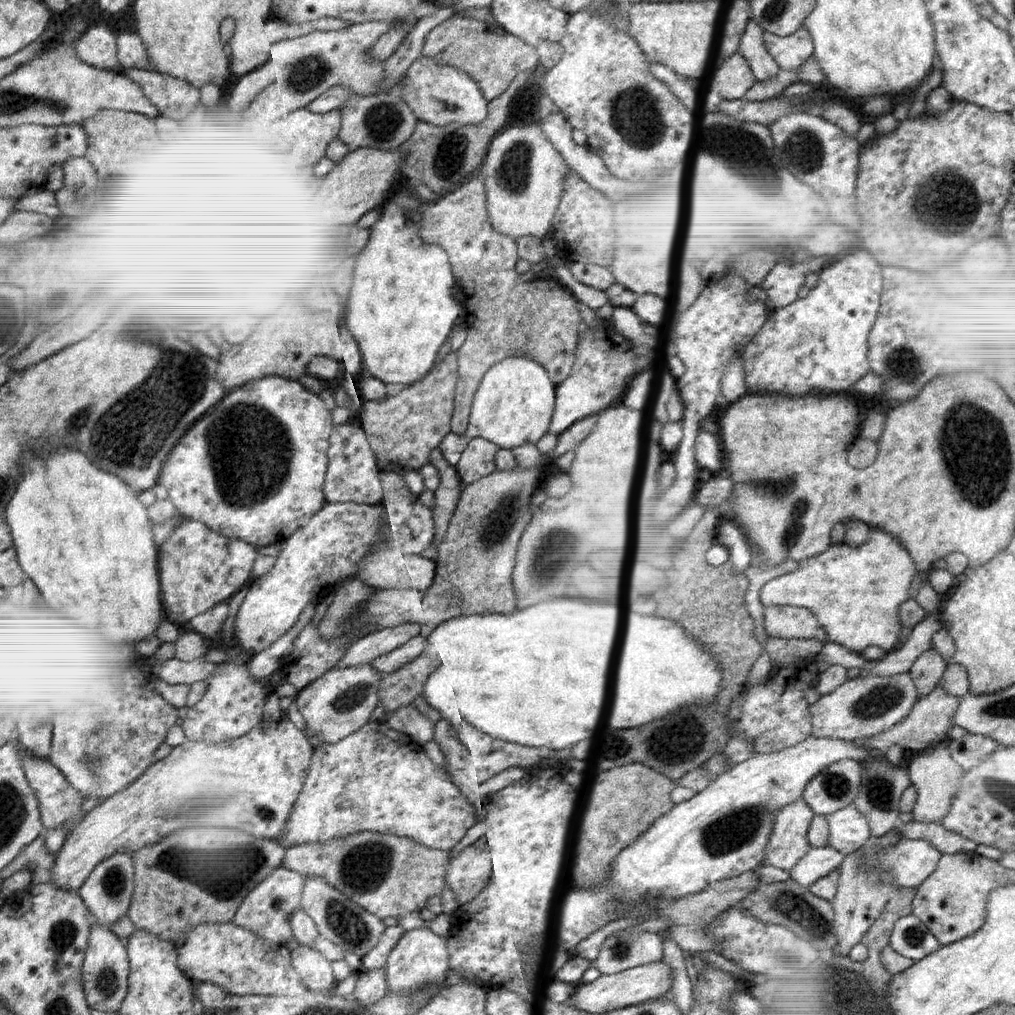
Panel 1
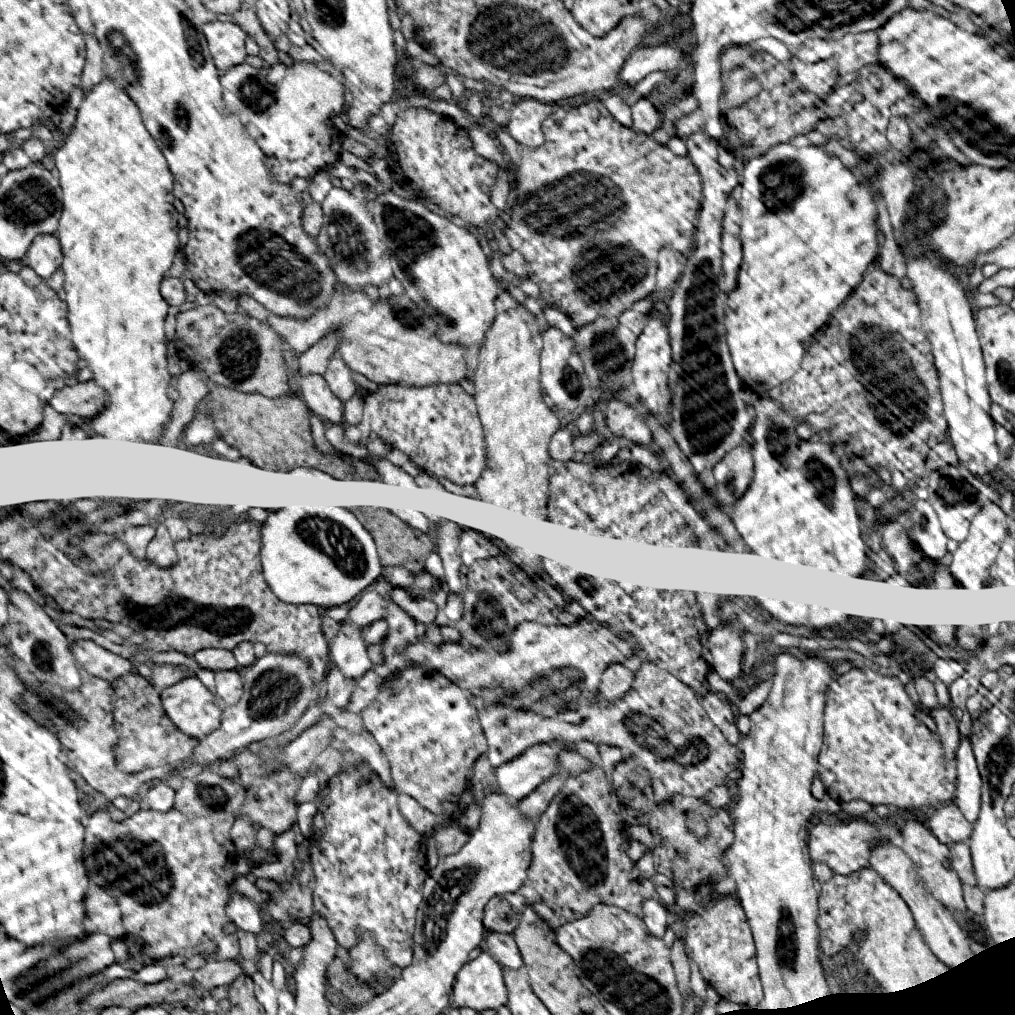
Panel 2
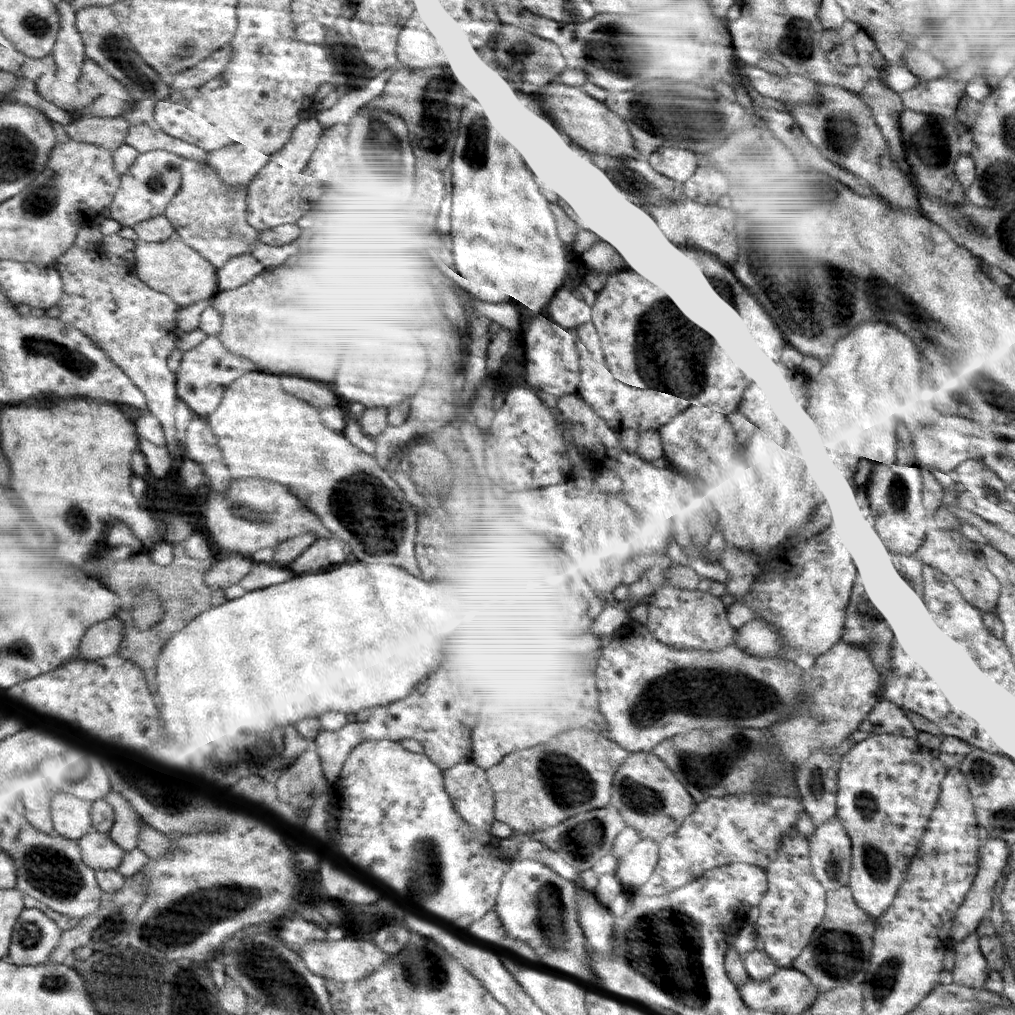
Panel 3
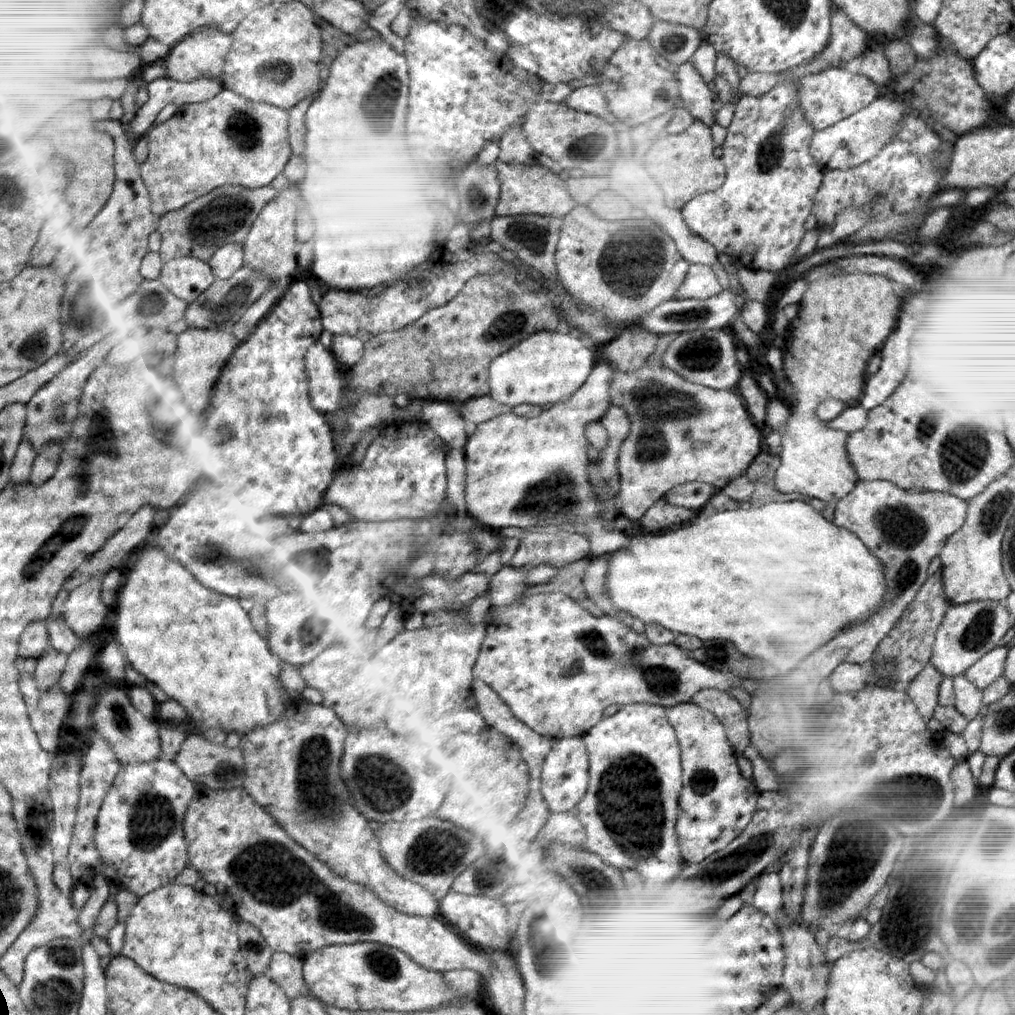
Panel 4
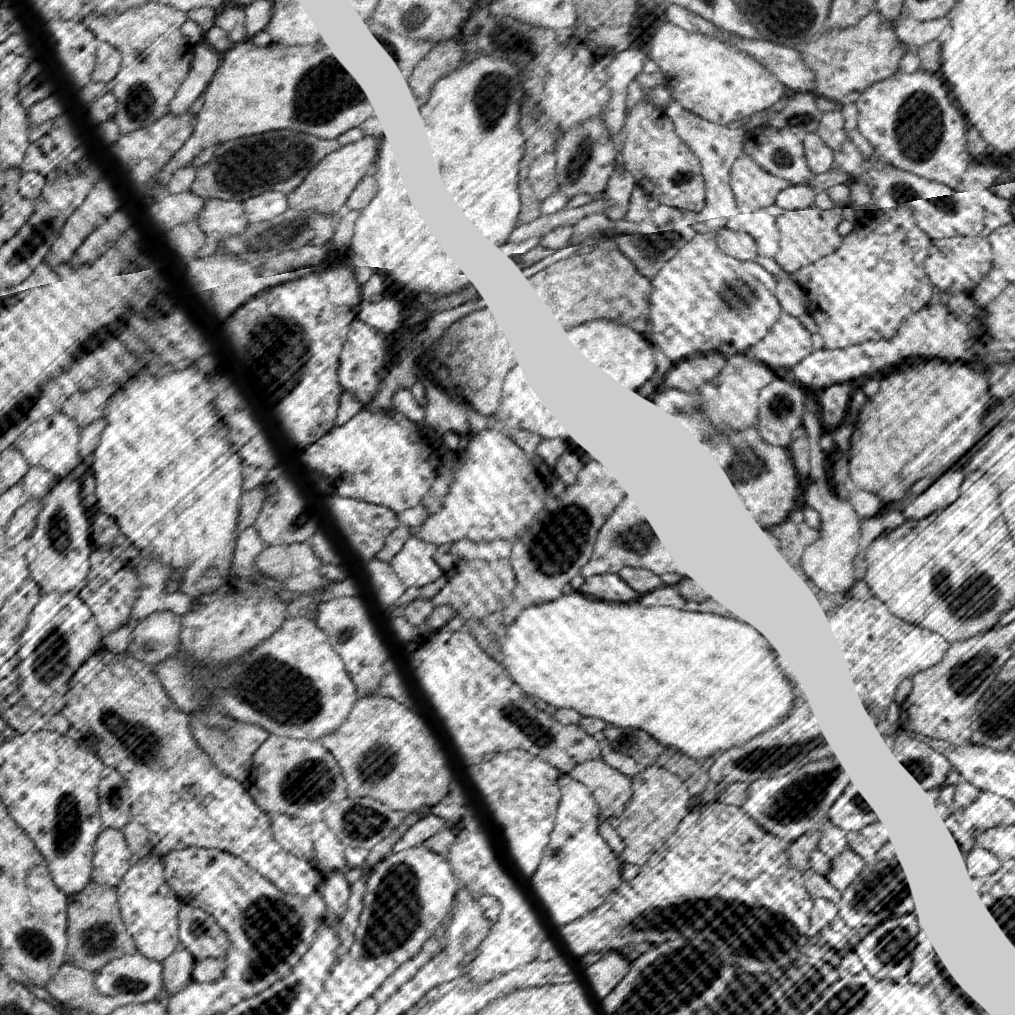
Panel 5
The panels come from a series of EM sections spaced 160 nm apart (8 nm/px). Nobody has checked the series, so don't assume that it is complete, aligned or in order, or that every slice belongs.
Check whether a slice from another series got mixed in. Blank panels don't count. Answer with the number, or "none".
2

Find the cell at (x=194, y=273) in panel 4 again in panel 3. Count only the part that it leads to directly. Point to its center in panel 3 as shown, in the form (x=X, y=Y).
(x=705, y=185)

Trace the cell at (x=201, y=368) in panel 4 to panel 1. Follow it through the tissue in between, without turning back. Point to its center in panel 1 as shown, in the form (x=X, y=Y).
(x=282, y=346)

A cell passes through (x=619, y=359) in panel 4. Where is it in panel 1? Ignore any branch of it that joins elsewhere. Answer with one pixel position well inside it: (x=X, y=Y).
(x=476, y=569)

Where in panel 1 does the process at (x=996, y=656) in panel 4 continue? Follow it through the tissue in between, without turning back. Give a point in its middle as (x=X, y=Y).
(x=849, y=832)

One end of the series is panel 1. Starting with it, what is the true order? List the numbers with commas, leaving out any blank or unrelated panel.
1, 3, 5, 4

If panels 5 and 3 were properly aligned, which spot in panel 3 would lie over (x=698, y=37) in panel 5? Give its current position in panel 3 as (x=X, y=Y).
(x=278, y=68)

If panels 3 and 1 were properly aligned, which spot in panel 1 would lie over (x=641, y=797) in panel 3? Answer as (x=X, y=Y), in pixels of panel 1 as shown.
(x=286, y=897)

